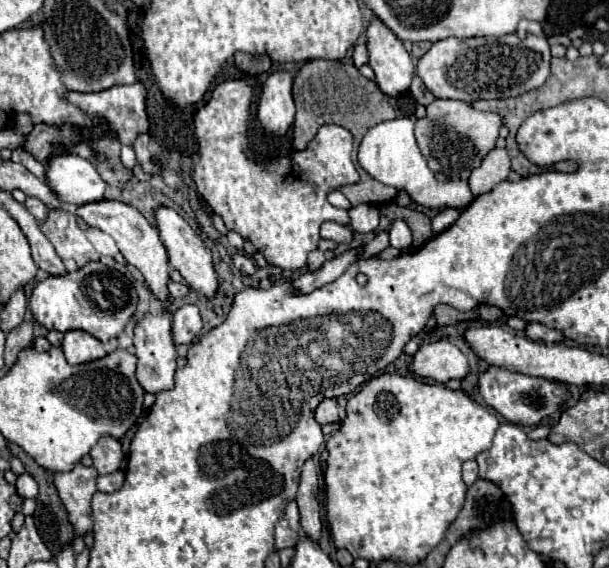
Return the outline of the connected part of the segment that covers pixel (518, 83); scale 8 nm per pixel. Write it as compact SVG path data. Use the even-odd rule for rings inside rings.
M517 33L503 35L503 37L473 37L473 39L457 39L447 37L443 41L437 41L431 45L431 49L419 59L417 63L417 75L425 83L425 87L435 95L443 99L461 99L461 101L477 101L477 99L509 99L519 97L527 91L533 91L541 87L549 79L549 43L545 37L537 35L525 35L519 37Z

